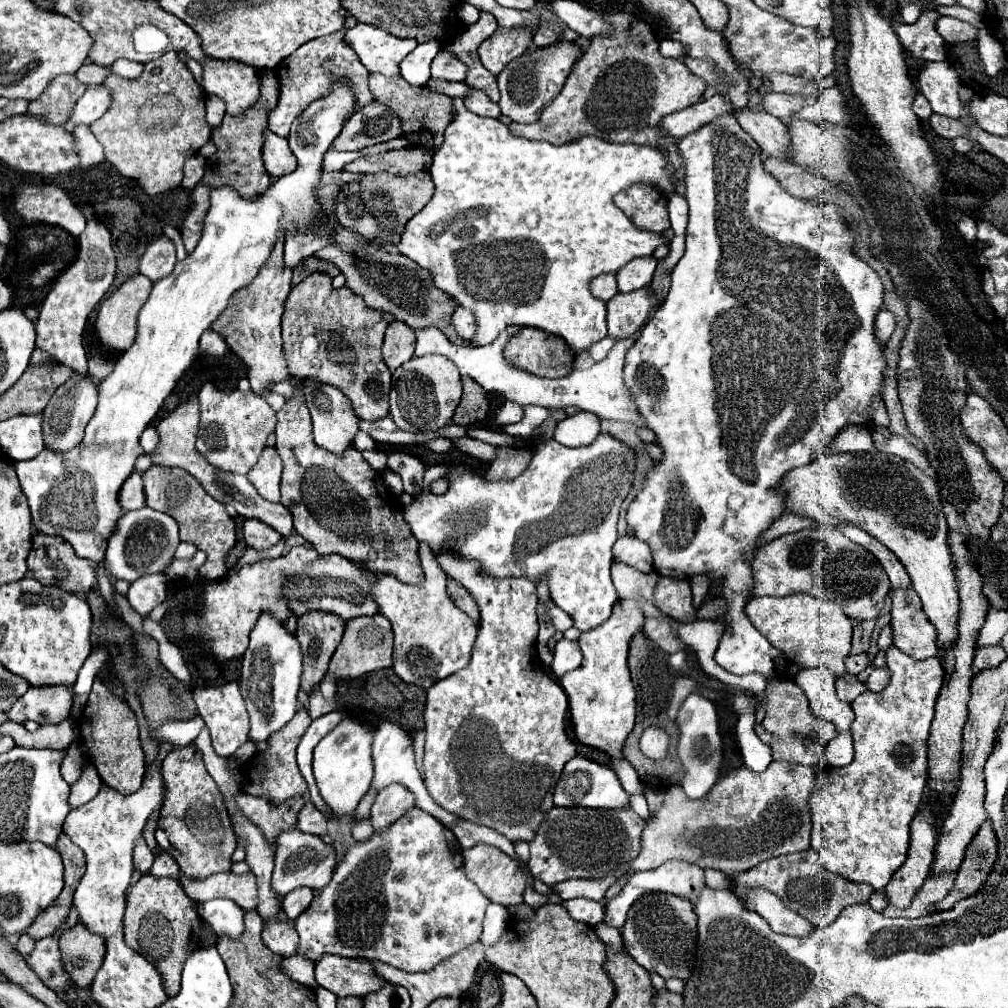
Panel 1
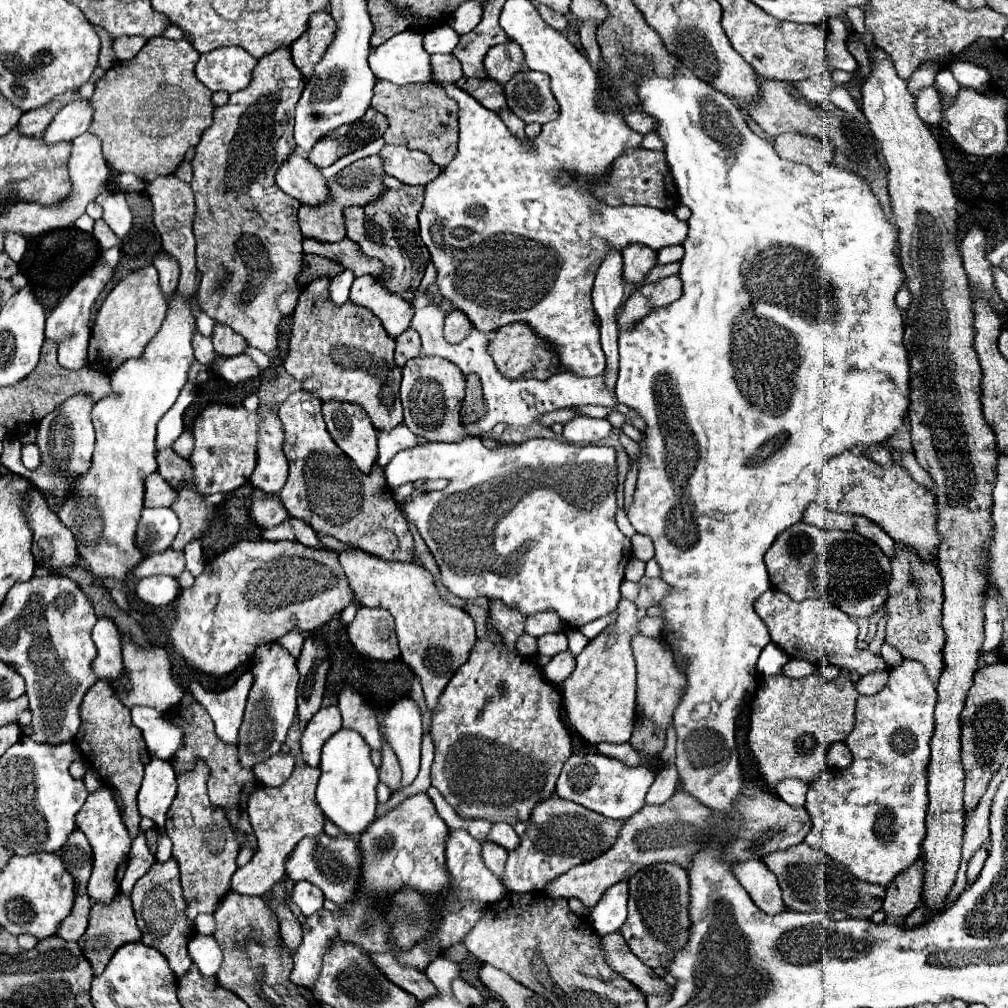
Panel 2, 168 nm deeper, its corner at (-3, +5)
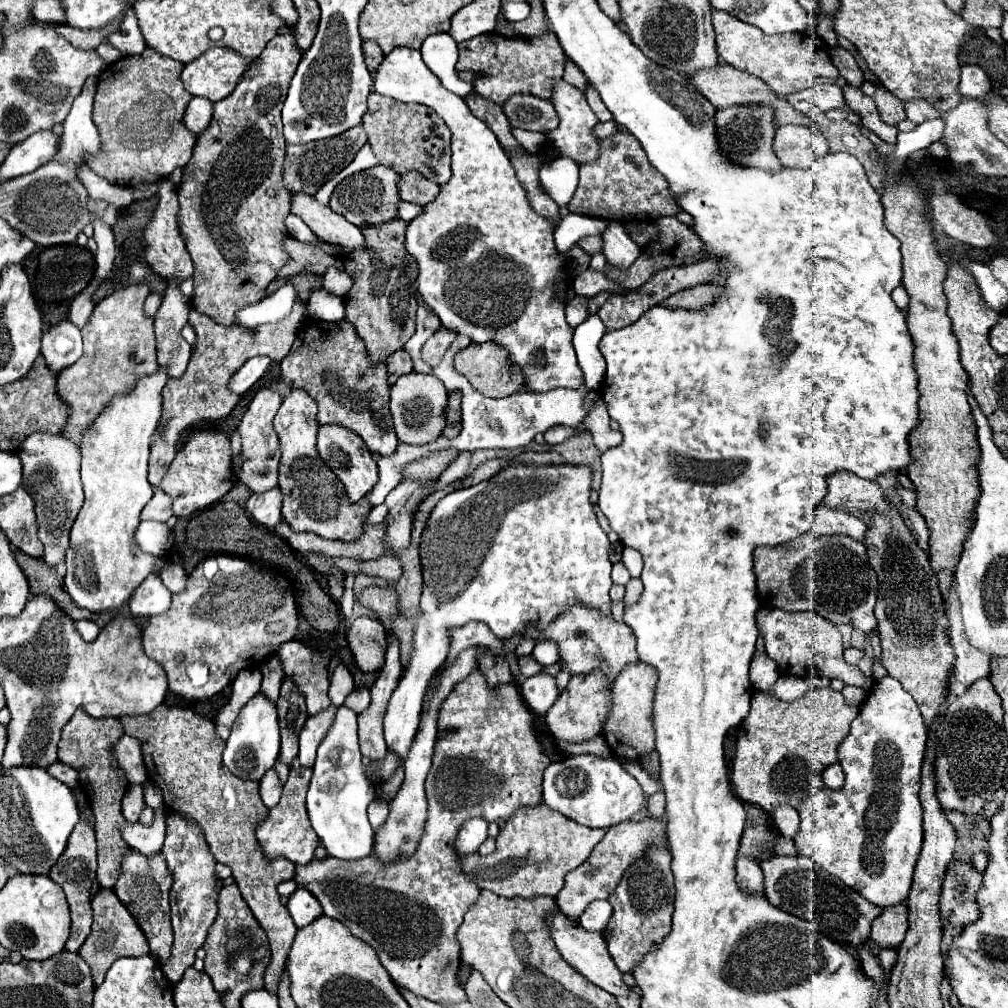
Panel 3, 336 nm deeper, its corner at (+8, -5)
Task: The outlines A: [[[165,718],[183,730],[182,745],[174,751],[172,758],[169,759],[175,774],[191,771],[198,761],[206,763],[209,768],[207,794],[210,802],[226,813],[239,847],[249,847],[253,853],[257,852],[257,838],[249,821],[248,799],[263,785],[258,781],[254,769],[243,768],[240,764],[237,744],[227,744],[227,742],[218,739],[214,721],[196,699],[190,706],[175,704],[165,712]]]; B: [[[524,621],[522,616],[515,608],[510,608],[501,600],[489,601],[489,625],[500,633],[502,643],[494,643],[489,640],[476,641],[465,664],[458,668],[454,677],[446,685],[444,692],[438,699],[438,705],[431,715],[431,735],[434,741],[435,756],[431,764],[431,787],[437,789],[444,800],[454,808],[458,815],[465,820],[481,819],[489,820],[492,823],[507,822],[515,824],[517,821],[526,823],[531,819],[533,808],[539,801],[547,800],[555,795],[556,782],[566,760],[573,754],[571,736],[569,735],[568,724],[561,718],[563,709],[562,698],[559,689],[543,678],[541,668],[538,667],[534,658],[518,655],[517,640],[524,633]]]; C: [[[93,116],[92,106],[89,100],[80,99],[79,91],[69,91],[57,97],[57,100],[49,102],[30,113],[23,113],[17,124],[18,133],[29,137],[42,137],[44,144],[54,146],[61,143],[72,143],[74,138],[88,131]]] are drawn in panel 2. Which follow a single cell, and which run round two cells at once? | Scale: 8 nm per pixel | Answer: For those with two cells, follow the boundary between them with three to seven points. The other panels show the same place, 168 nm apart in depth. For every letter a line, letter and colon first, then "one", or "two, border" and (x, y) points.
A: one
B: one
C: two, border (79, 99), (77, 98), (66, 103), (51, 118), (40, 134), (41, 136)

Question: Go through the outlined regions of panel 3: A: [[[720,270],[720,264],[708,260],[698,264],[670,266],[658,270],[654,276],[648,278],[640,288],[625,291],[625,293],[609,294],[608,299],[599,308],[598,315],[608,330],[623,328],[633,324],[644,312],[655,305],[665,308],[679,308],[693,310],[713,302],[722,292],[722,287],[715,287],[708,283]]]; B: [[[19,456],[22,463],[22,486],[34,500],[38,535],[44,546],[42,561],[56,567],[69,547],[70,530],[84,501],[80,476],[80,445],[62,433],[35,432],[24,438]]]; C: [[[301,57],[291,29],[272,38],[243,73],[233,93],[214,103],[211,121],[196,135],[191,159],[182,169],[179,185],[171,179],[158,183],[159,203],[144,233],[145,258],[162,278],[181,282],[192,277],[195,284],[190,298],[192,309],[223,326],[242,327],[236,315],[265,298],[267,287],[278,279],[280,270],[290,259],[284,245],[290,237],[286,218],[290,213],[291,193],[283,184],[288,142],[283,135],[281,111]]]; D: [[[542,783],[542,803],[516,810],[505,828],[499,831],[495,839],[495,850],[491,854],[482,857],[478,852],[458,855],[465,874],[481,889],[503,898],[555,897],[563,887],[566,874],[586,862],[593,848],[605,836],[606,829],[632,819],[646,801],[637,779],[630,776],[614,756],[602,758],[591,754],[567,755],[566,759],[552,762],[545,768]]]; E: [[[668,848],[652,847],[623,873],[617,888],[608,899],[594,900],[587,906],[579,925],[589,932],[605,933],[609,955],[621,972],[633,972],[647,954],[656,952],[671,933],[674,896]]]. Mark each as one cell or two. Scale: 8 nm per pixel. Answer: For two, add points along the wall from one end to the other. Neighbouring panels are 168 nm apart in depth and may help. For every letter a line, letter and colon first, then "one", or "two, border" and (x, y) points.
A: two, border (707, 283), (703, 282), (679, 289), (665, 297), (659, 304)
B: one
C: two, border (177, 185), (178, 209), (176, 211), (176, 226), (190, 257), (193, 267), (192, 276)
D: two, border (542, 803), (582, 825), (605, 829)
E: two, border (608, 899), (607, 901), (612, 907), (612, 915), (606, 925), (605, 932)

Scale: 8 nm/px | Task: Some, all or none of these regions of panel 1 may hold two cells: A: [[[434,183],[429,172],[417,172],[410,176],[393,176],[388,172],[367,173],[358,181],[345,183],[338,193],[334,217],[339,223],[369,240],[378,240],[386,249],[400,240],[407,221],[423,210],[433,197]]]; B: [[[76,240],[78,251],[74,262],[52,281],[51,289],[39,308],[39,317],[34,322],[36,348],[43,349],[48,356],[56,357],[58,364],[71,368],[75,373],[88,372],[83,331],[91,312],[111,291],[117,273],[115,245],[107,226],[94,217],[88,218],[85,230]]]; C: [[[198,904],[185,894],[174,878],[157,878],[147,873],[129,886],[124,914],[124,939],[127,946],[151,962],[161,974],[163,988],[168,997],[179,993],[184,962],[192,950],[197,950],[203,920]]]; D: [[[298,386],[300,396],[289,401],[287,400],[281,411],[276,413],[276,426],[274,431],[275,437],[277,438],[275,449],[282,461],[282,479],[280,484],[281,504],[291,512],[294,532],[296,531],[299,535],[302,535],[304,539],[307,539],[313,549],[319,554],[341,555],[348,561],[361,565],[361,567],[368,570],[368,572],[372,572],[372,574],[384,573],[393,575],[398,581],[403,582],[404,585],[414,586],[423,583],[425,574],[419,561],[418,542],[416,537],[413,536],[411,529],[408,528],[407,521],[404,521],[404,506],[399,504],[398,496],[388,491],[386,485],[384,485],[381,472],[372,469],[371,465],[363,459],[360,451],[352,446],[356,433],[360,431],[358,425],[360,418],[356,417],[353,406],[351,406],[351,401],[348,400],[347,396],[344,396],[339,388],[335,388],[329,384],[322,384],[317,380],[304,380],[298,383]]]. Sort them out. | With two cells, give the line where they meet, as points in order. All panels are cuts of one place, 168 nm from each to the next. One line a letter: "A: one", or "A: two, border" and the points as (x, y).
A: one
B: one
C: one
D: two, border (300, 396), (308, 409), (311, 419), (311, 432), (316, 444), (340, 454), (351, 446)

